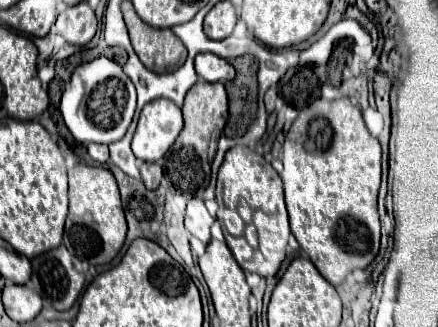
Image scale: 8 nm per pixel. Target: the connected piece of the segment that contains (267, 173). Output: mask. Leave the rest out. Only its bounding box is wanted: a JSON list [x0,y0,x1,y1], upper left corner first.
[215,147,290,277]

